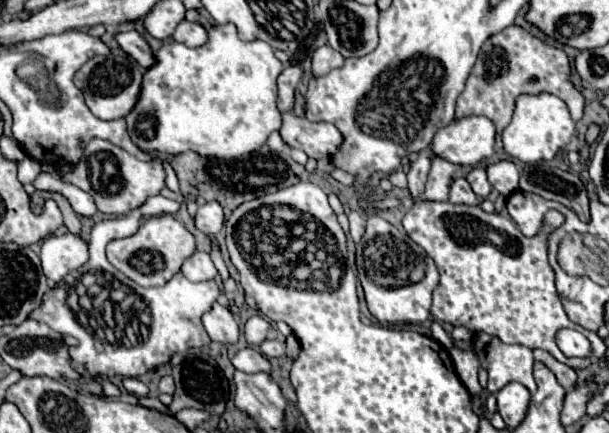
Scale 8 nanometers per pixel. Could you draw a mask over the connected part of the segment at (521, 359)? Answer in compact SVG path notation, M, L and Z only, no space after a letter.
M490 336L490 344L484 350L482 366L488 372L488 390L496 394L508 382L520 382L530 392L536 390L536 382L532 378L532 350L526 346L510 346Z

